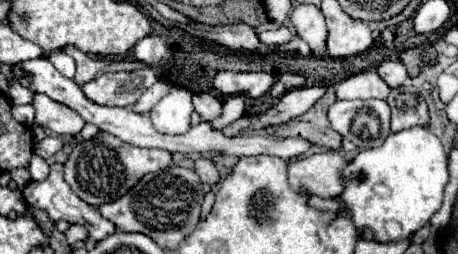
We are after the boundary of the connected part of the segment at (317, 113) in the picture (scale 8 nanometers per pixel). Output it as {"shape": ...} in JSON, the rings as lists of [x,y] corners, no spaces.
{"shape":[[[328,87],[324,97],[310,111],[306,111],[304,115],[288,121],[284,125],[268,127],[266,131],[274,137],[300,137],[310,143],[324,145],[328,149],[338,149],[342,143],[342,137],[330,127],[330,123],[326,119],[326,111],[334,101],[336,101],[334,87]]]}

